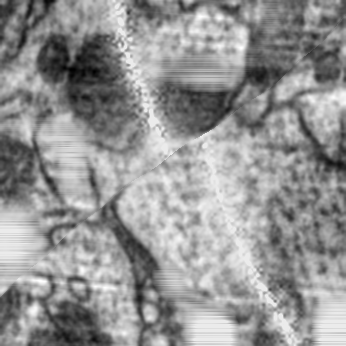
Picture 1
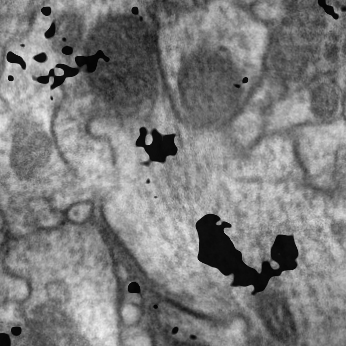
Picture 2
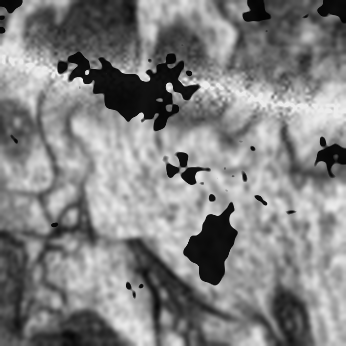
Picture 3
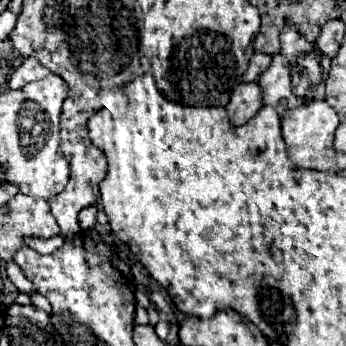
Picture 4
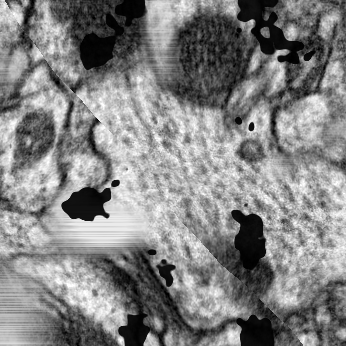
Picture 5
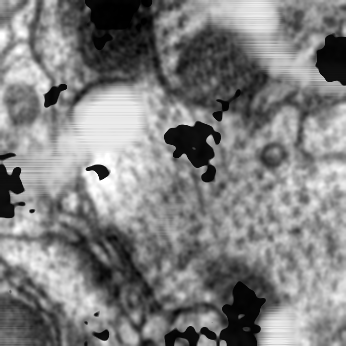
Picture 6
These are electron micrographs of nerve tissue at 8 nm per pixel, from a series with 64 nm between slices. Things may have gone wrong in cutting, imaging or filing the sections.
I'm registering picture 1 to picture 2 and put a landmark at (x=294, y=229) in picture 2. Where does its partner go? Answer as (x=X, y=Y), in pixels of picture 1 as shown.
(x=307, y=203)

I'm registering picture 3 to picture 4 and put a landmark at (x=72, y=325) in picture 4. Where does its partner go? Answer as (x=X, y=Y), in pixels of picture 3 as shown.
(x=91, y=326)

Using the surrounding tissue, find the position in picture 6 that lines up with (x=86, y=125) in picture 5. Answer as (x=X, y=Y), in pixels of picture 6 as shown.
(x=68, y=103)

